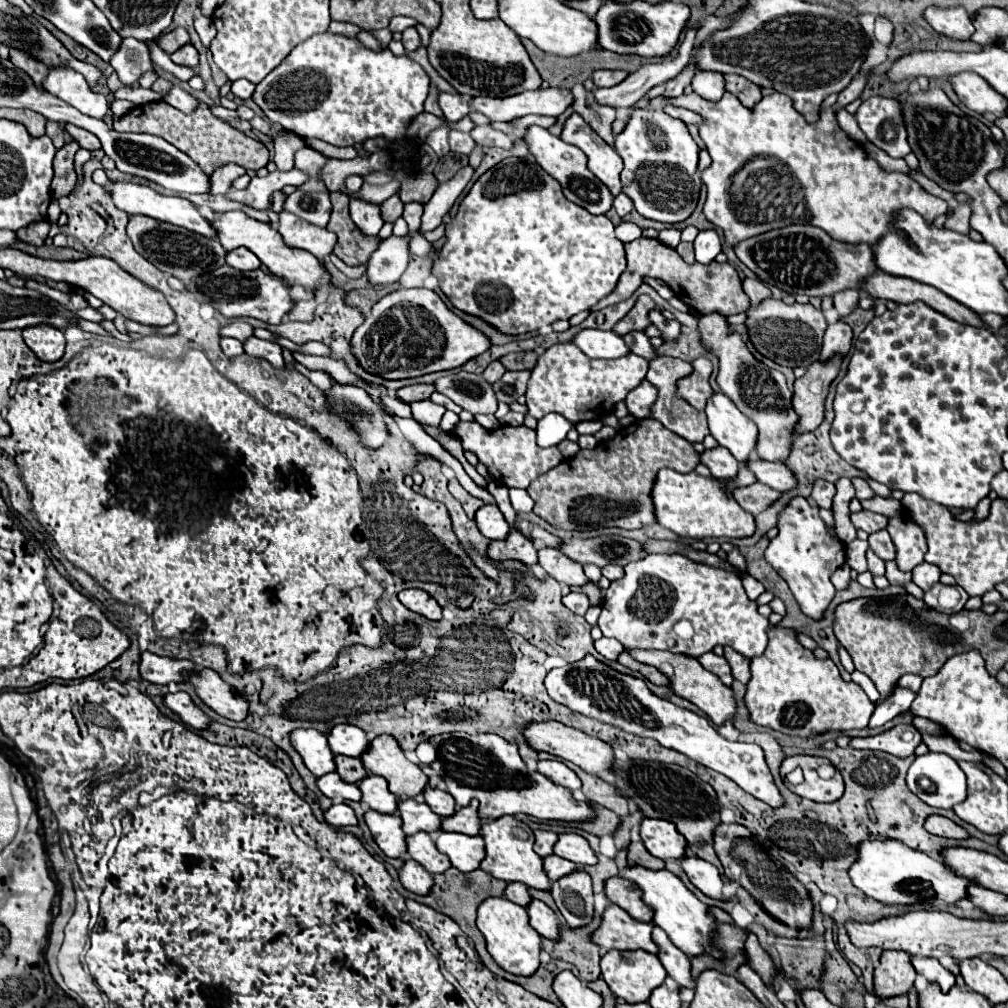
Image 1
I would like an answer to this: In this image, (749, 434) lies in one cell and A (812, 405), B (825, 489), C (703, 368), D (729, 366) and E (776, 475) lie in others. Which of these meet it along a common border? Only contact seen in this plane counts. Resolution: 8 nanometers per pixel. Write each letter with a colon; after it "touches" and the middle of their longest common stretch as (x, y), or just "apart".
A: apart
B: apart
C: touches (706, 400)
D: touches (744, 415)
E: touches (748, 460)

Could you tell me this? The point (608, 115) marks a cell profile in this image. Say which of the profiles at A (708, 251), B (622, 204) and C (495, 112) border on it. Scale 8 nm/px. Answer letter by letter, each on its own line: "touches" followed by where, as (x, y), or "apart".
A: apart
B: apart
C: touches (572, 96)

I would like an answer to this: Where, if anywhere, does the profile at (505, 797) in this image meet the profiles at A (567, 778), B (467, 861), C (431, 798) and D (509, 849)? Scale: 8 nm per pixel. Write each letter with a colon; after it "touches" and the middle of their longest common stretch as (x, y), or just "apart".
A: touches (556, 783)
B: touches (461, 832)
C: touches (454, 803)
D: touches (493, 819)

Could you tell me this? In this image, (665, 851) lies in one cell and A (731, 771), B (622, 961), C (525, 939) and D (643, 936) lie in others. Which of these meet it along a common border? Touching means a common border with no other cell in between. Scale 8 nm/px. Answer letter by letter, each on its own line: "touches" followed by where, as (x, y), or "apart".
A: apart
B: apart
C: apart
D: apart

